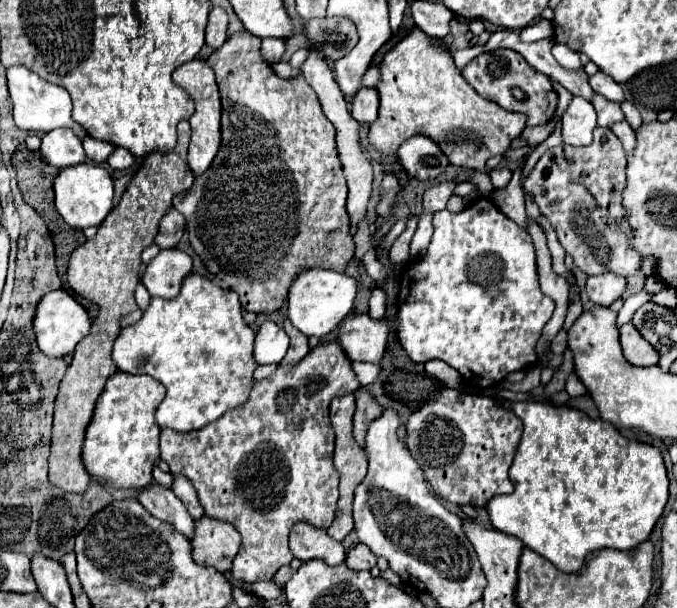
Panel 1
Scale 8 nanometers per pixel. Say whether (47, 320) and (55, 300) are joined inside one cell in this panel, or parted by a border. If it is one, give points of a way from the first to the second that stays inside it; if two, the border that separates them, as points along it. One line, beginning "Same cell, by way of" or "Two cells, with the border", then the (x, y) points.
Same cell, by way of (45, 318)

